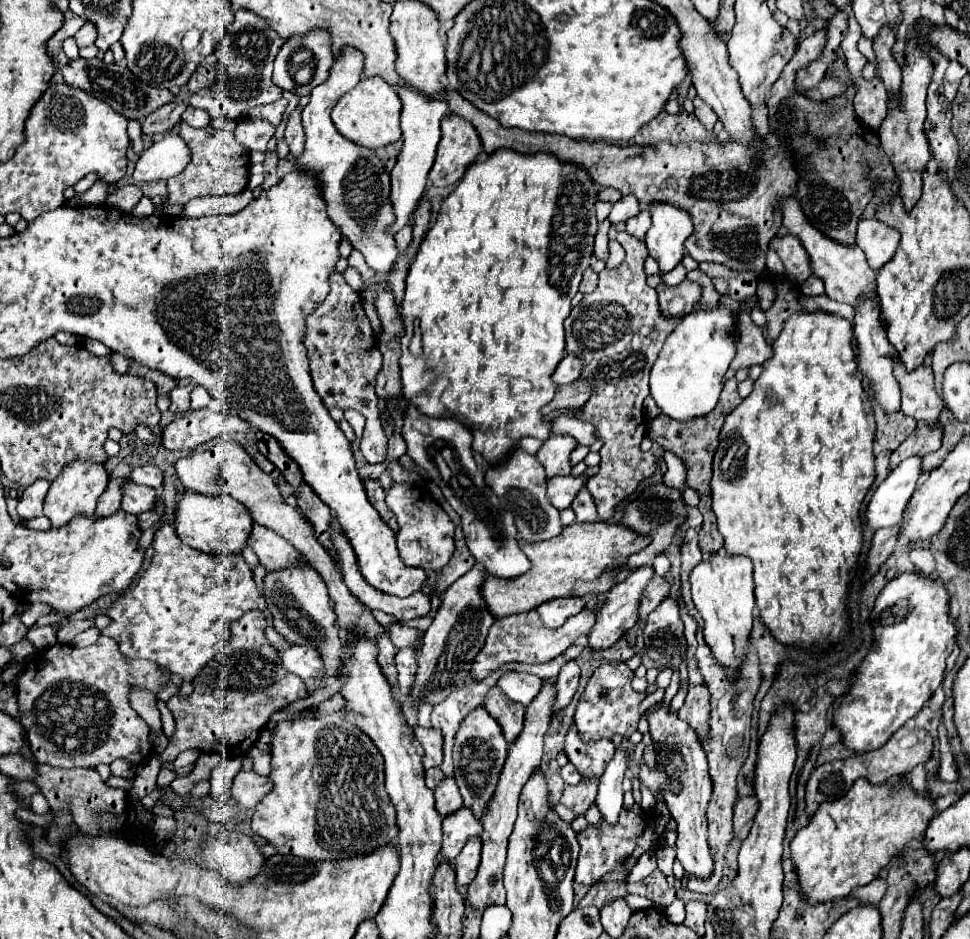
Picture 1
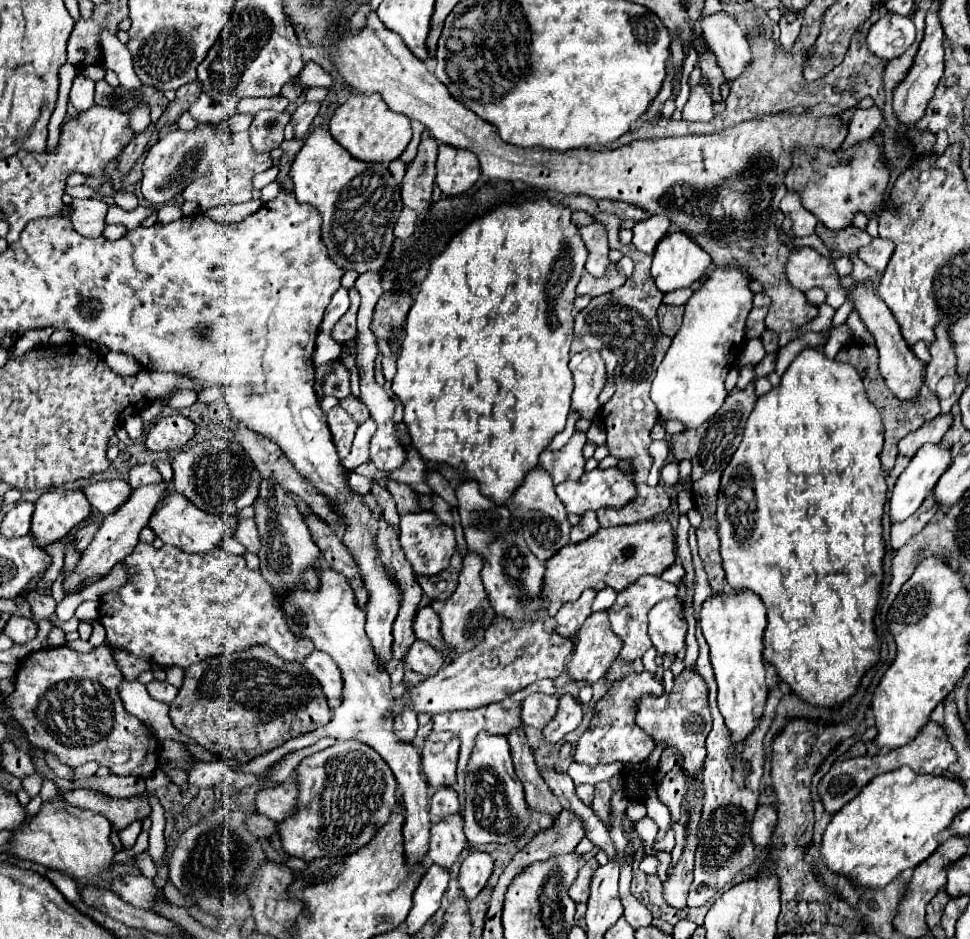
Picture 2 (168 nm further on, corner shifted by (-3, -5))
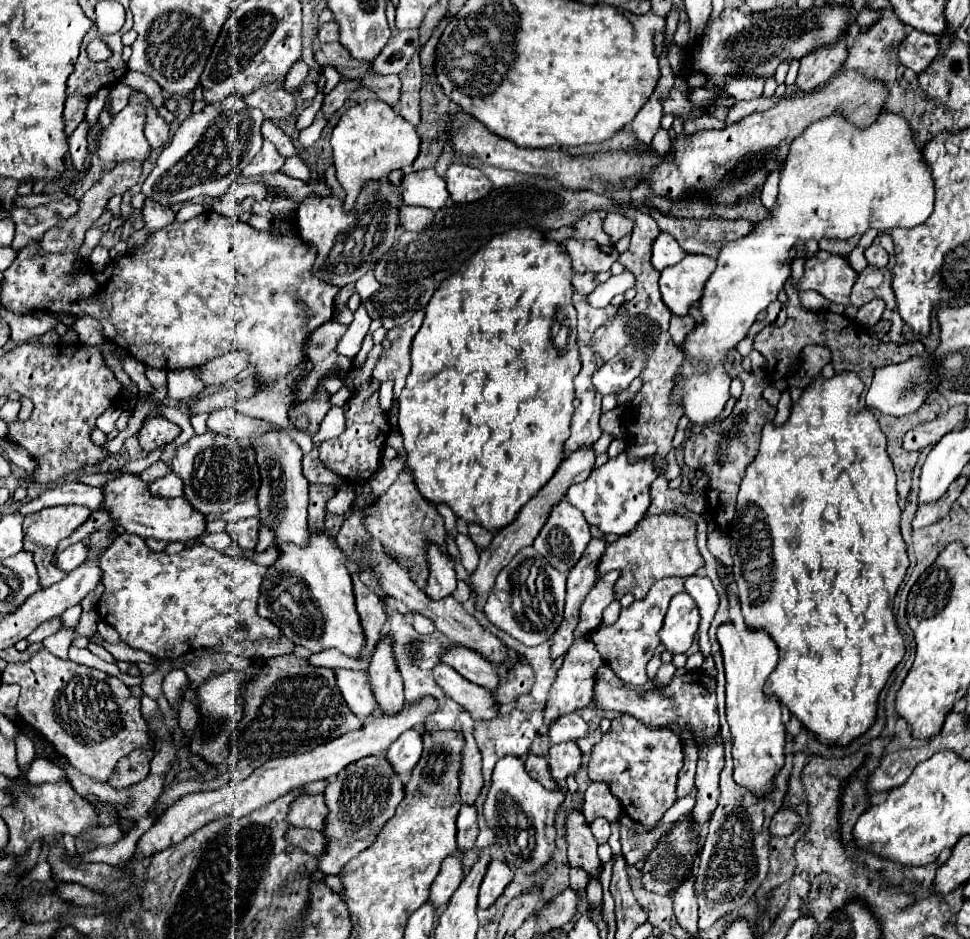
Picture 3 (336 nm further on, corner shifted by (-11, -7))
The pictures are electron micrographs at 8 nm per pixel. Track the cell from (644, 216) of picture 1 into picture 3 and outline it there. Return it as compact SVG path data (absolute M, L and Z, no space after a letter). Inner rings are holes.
M662 232L654 246L652 246L652 264L658 272L662 272L668 266L678 264L682 258L686 256L686 252L680 248L680 244L666 232Z

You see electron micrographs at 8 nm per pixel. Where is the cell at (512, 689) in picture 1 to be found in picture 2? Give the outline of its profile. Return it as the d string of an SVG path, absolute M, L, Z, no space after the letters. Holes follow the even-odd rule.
M532 694L524 700L524 706L520 710L522 710L522 722L526 726L534 726L542 730L556 714L558 698L550 694Z

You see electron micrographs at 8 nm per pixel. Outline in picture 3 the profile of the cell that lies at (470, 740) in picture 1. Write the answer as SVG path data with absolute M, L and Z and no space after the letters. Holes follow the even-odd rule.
M506 756L496 764L484 804L484 816L494 830L496 842L500 844L508 864L524 870L526 874L534 874L552 860L556 848L554 820L562 802L564 794L558 790L546 790L540 782L532 780L524 770L522 760Z

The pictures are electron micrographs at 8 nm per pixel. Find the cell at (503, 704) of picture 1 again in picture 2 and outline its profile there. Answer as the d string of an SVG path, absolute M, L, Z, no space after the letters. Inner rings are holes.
M520 726L520 730L512 730L512 734L506 740L510 744L516 776L520 778L520 782L524 786L524 796L526 796L528 806L556 818L560 814L562 806L560 806L558 798L550 792L546 782L542 780L542 776L534 764L534 756L530 752L524 728Z

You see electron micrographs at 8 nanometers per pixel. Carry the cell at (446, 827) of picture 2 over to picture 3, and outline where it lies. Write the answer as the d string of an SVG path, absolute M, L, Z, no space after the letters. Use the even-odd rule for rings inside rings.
M456 852L456 856L450 856L444 860L442 870L430 888L430 900L428 902L434 908L448 904L452 894L458 890L460 882L462 882L462 852Z

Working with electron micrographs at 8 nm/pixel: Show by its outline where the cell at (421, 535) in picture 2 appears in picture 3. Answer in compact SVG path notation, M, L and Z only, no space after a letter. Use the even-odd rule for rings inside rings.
M434 544L426 548L426 556L428 556L430 578L428 578L428 586L424 588L424 592L432 600L442 600L446 596L452 596L452 592L456 588L454 558L444 556L440 552L440 548L436 548Z

